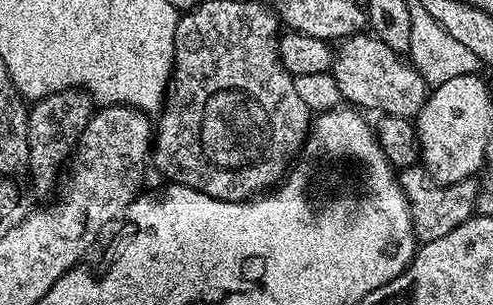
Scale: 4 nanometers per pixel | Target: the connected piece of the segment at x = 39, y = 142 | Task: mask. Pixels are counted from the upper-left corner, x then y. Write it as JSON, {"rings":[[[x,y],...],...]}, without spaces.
{"rings":[[[76,88],[46,98],[38,98],[28,107],[29,115],[33,118],[29,146],[33,152],[27,163],[27,174],[33,177],[33,186],[37,189],[39,197],[45,198],[52,190],[54,193],[58,189],[59,179],[74,150],[77,149],[77,141],[87,128],[89,117],[92,116],[94,109],[94,103],[89,95],[84,90]]]}

